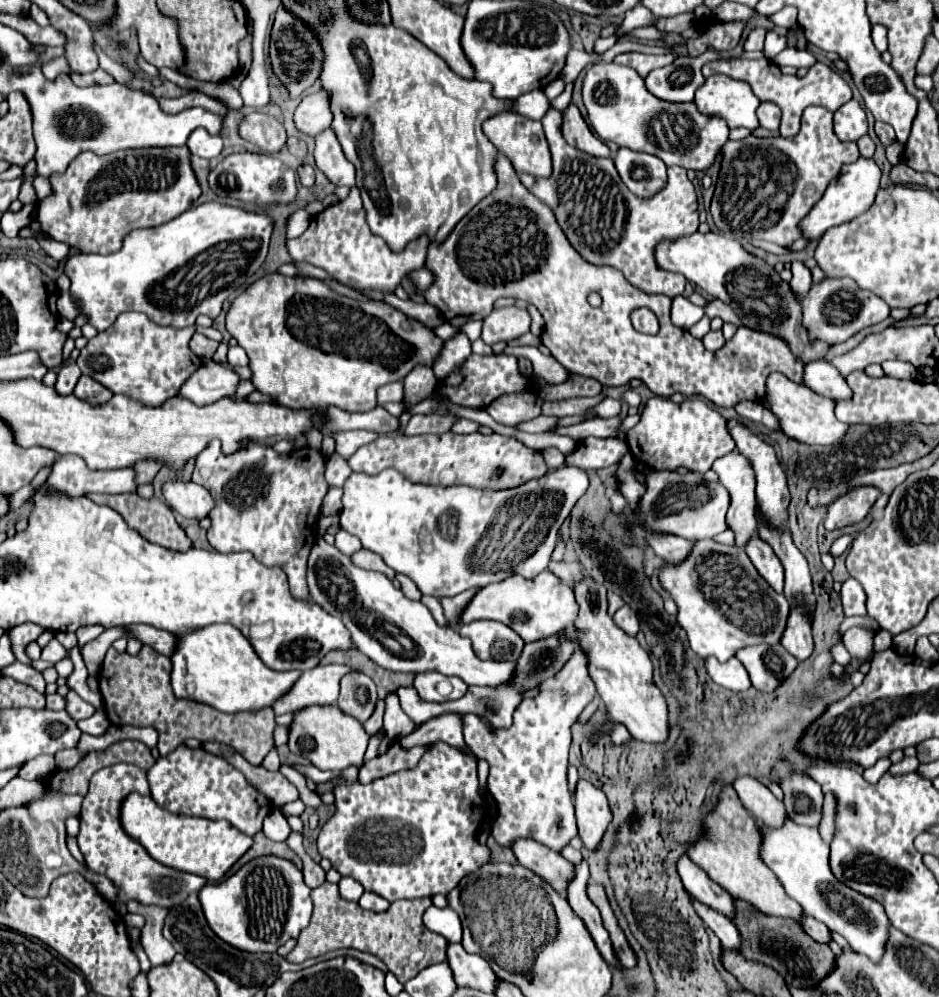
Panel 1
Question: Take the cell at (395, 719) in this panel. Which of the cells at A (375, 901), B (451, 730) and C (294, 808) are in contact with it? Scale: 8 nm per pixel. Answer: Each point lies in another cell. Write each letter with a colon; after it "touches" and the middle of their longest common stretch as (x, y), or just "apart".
A: apart
B: touches (407, 734)
C: apart

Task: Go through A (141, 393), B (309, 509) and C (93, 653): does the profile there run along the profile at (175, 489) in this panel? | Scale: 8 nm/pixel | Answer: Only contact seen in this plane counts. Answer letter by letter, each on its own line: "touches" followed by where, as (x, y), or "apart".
A: apart
B: touches (209, 494)
C: apart

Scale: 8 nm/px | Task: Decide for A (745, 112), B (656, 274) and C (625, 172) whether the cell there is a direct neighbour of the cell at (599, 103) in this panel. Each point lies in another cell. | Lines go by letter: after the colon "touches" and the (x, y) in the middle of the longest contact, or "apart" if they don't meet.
A: touches (711, 115)
B: touches (677, 165)
C: touches (645, 152)

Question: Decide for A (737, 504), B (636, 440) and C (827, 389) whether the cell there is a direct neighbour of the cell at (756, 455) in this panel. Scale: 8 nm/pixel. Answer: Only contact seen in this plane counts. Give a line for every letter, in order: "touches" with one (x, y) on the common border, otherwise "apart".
A: touches (752, 471)
B: touches (730, 434)
C: apart

